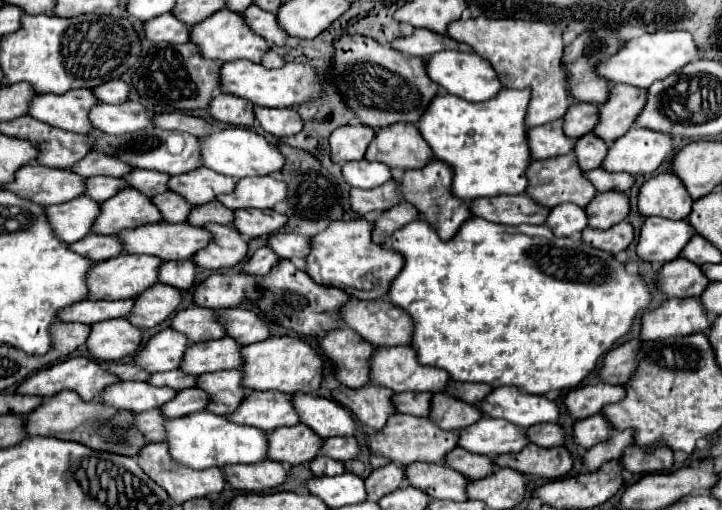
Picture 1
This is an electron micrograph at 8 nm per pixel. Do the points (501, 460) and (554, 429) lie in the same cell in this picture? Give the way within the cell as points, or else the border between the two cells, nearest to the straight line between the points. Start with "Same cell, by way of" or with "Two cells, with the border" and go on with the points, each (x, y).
Two cells, with the border (527, 442), (534, 443), (535, 446), (543, 448), (562, 446)

